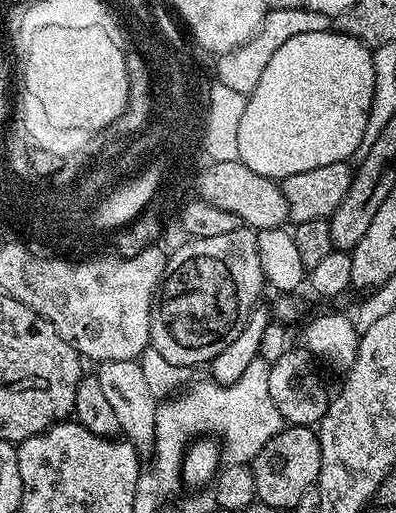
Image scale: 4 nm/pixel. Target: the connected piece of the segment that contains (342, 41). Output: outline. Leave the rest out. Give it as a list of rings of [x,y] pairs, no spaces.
[[[334,30],[325,33],[297,34],[278,47],[261,73],[256,88],[246,97],[247,105],[237,131],[237,147],[243,151],[245,166],[257,174],[282,182],[289,174],[305,174],[317,166],[347,162],[361,146],[365,122],[373,98],[372,49],[357,38]]]

